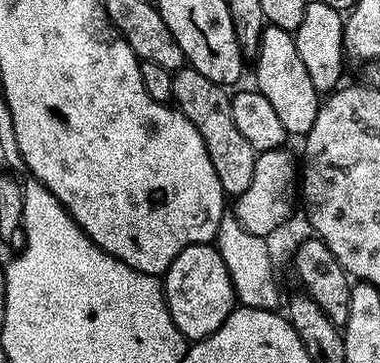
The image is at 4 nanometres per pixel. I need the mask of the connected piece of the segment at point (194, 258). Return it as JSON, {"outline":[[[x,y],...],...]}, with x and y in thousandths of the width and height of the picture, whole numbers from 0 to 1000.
{"outline":[[[563,675],[492,678],[445,727],[437,755],[424,766],[429,813],[445,848],[445,871],[455,871],[455,893],[505,945],[545,931],[621,851],[624,824],[608,780],[603,749],[592,738],[592,716],[582,716],[574,686]]]}

